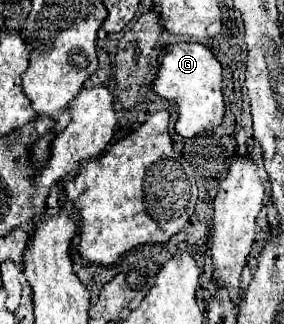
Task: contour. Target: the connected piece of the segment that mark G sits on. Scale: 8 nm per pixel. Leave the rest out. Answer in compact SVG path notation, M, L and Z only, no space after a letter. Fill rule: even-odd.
M176 43L164 55L158 77L154 81L154 91L178 103L178 121L176 133L182 137L194 137L212 127L218 127L224 117L224 99L222 99L222 65L216 55L200 43Z

